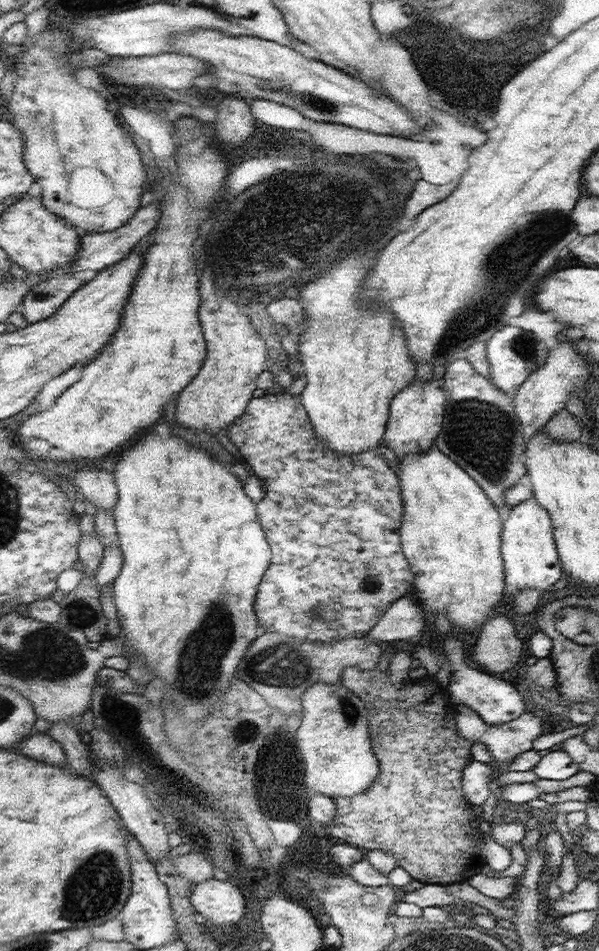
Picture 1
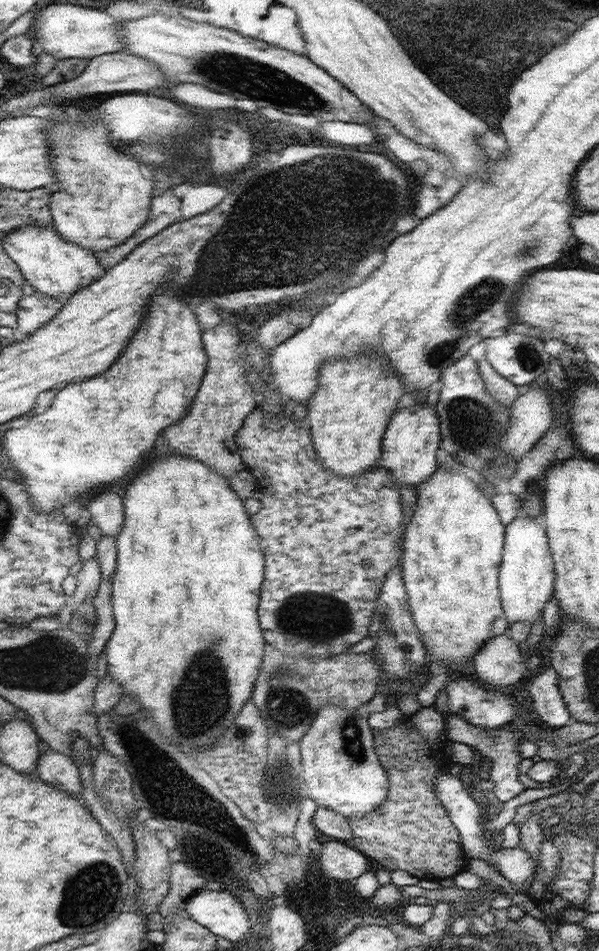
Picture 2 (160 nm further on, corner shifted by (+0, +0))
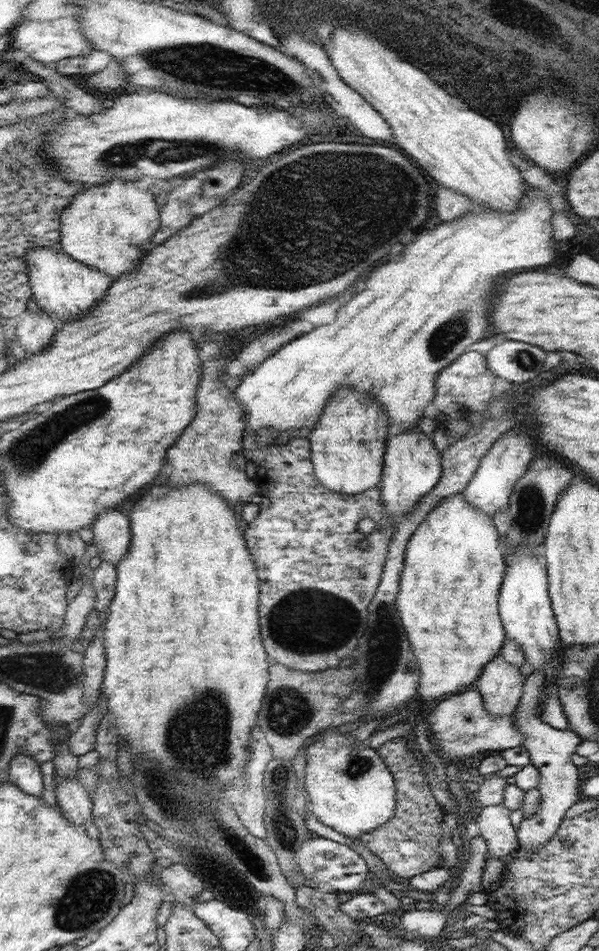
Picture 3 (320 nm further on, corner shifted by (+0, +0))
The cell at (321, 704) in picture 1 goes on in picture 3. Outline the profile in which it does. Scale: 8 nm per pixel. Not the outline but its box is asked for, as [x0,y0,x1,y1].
[303,728,397,839]

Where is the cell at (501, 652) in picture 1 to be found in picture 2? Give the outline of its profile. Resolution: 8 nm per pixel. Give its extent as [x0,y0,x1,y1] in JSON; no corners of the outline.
[473,633,526,688]

